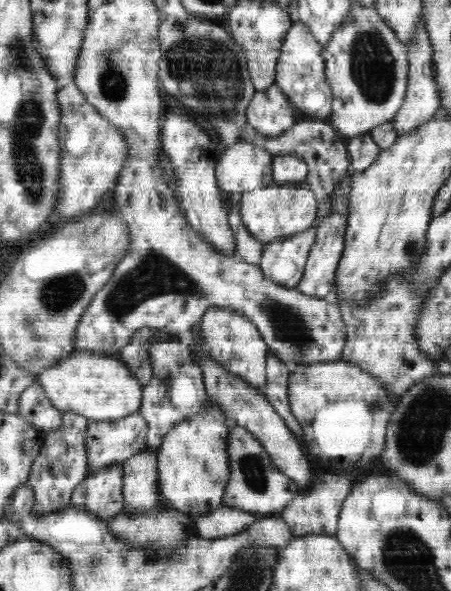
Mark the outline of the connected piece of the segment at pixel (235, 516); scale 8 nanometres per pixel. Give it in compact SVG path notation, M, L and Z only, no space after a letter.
M220 506L211 513L194 517L196 535L203 539L235 535L245 531L253 522L257 521L255 517L260 516L253 512Z

